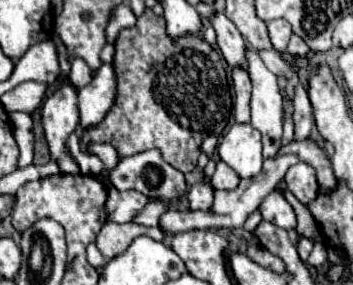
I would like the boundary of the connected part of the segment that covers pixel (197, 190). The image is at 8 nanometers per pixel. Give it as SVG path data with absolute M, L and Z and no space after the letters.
M209 182L203 184L195 184L189 190L189 202L191 202L191 210L207 210L213 204L213 188Z

